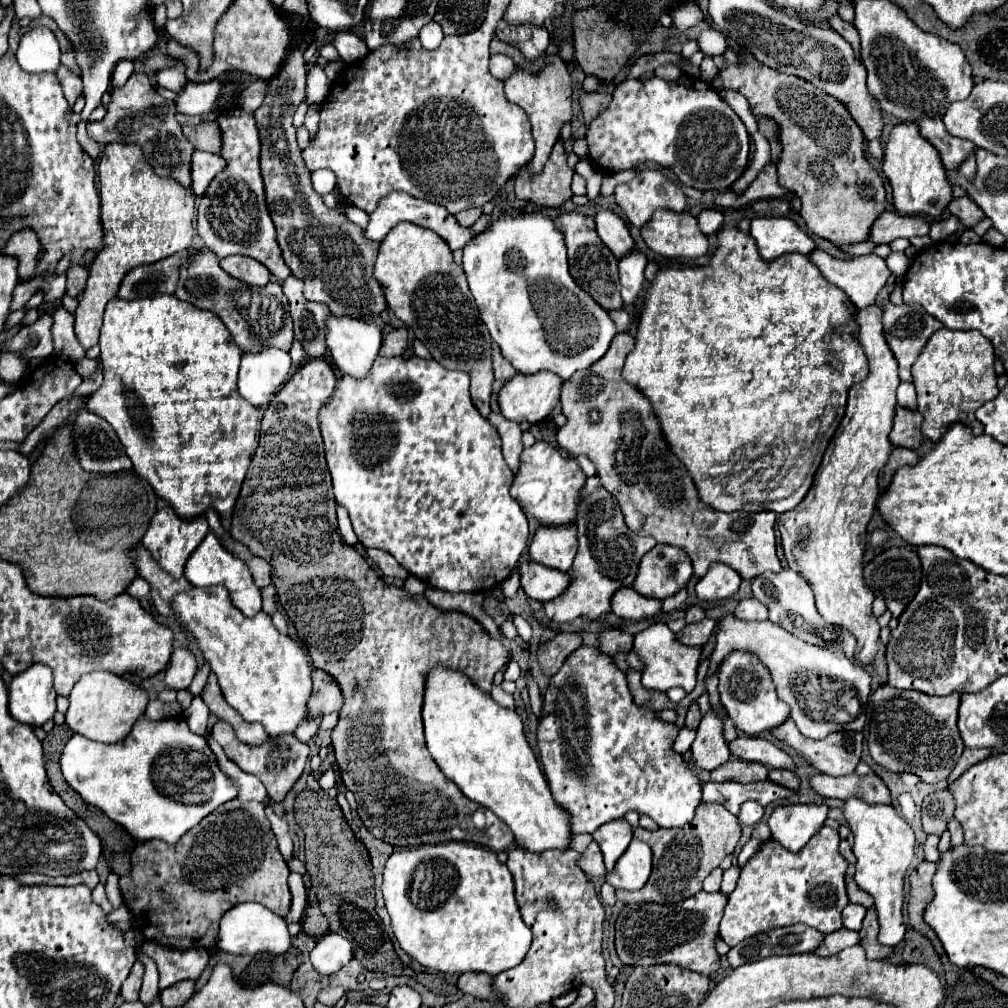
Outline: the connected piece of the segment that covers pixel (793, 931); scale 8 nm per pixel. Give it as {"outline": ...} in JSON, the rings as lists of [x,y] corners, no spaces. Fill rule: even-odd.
{"outline":[[[805,925],[779,927],[745,939],[743,943],[739,943],[739,947],[733,947],[727,953],[727,961],[731,967],[739,967],[771,955],[815,953],[817,947],[821,947],[823,939],[825,939],[823,933],[811,931],[811,927]]]}

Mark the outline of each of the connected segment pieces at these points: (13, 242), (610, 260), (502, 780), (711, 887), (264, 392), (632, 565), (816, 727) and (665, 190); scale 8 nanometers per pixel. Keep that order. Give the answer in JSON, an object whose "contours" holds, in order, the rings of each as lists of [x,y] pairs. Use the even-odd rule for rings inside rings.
{"contours":[[[[21,229],[15,231],[9,241],[3,247],[3,253],[19,257],[19,277],[21,281],[27,281],[35,275],[37,267],[37,255],[39,255],[39,239],[33,229]]],[[[563,213],[555,219],[555,227],[565,235],[565,245],[569,251],[569,273],[575,283],[587,291],[605,311],[621,311],[623,299],[619,295],[619,269],[617,259],[607,251],[603,241],[595,231],[595,221],[581,213]]],[[[437,667],[427,677],[423,725],[425,725],[427,749],[435,759],[435,763],[439,765],[439,769],[445,773],[445,777],[451,779],[471,801],[493,811],[513,831],[517,847],[537,855],[551,849],[557,851],[571,849],[573,839],[571,815],[567,815],[567,811],[553,799],[549,783],[535,759],[535,753],[531,751],[523,735],[521,717],[515,711],[497,705],[491,699],[491,695],[475,689],[475,685],[459,671]]],[[[721,867],[713,869],[713,871],[707,875],[703,889],[705,889],[705,891],[719,891],[719,885],[721,885],[721,875],[723,875],[723,869],[721,869]]],[[[267,347],[267,351],[241,359],[239,393],[255,407],[265,409],[287,379],[291,379],[291,357],[285,351]]],[[[597,475],[587,479],[583,497],[585,499],[579,507],[579,519],[575,523],[579,549],[569,571],[575,583],[571,583],[571,587],[559,599],[543,605],[547,617],[555,623],[571,623],[577,617],[603,619],[611,611],[611,597],[615,595],[615,591],[633,585],[641,557],[657,545],[655,539],[635,535],[627,527],[617,499],[607,493]]],[[[727,615],[721,619],[717,645],[707,675],[711,675],[721,663],[721,659],[731,651],[751,651],[759,655],[763,665],[767,665],[767,669],[771,671],[779,699],[783,699],[791,707],[791,719],[795,721],[801,735],[811,739],[825,739],[835,731],[863,729],[865,709],[871,691],[871,675],[861,665],[855,665],[849,659],[845,659],[841,651],[825,651],[807,641],[801,641],[791,633],[779,629],[771,621],[747,623],[737,621],[733,615]],[[853,701],[859,701],[859,713],[853,715],[849,711],[841,711],[837,715],[843,717],[843,721],[835,723],[835,705],[851,705]]],[[[645,169],[637,173],[631,183],[615,189],[615,201],[627,223],[641,229],[651,221],[651,215],[657,209],[671,209],[675,213],[683,211],[687,197],[663,173]]]]}

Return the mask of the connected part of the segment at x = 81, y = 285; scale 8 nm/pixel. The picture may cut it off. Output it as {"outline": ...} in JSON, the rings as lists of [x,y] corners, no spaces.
{"outline":[[[81,265],[71,267],[71,271],[67,271],[67,295],[77,297],[85,289],[87,277],[89,277],[89,271],[85,267]]]}

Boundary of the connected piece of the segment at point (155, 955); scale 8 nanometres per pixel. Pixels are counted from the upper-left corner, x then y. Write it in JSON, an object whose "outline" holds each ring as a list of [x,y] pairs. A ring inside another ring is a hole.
{"outline":[[[145,943],[143,953],[157,963],[161,989],[181,981],[197,981],[209,963],[207,951],[159,951],[155,943]]]}

